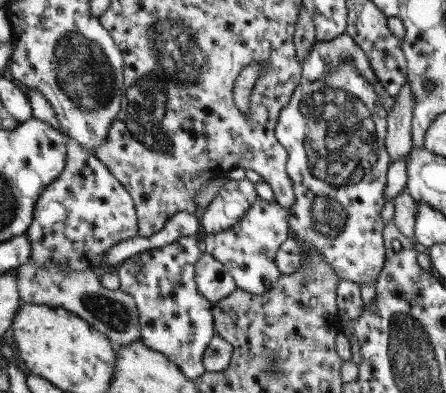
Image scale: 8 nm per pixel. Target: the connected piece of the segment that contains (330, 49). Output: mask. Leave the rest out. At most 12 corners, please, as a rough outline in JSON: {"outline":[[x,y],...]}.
{"outline":[[348,34],[313,41],[300,64],[302,81],[337,72],[343,60],[377,94],[386,114],[395,98],[383,91],[363,51]]}

